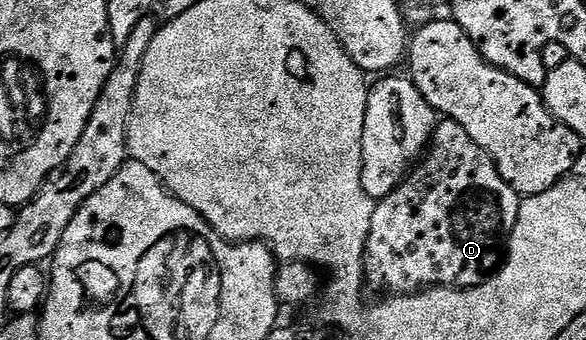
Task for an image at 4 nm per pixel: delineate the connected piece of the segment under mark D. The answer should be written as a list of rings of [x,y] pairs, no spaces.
[[[449,120],[437,123],[428,153],[407,174],[406,179],[387,198],[381,199],[372,212],[372,228],[362,259],[369,289],[412,294],[435,286],[465,288],[478,286],[499,269],[504,247],[516,228],[522,198],[494,167],[494,159],[460,128]]]

